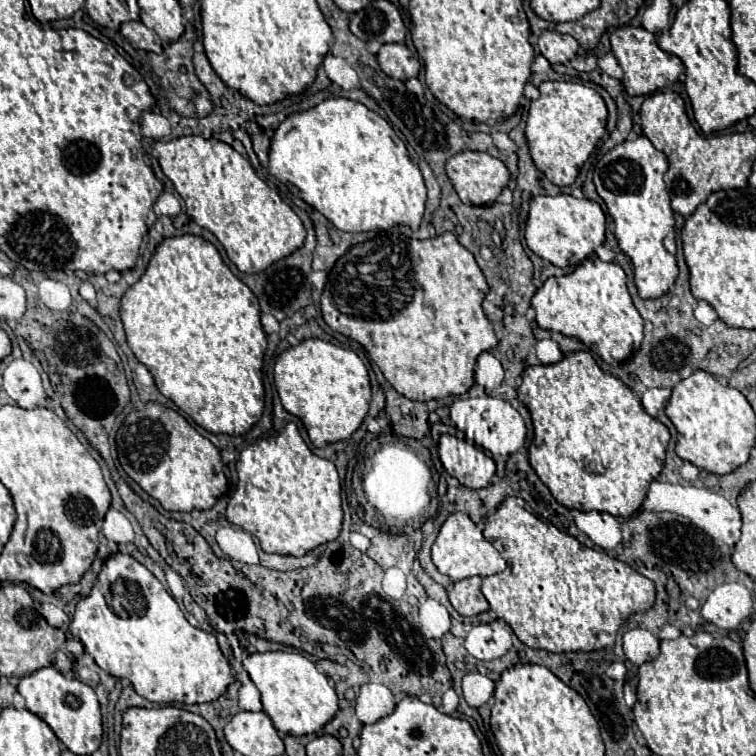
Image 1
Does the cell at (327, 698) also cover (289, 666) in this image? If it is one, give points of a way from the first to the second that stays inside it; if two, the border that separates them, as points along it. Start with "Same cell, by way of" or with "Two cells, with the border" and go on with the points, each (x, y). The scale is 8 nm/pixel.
Same cell, by way of (310, 687), (303, 680)

